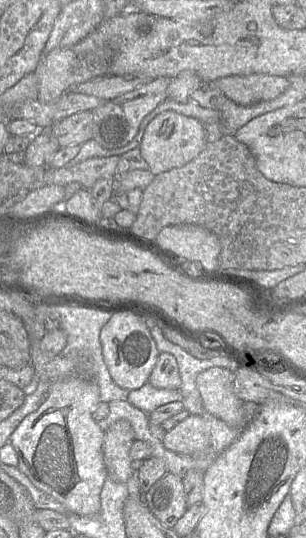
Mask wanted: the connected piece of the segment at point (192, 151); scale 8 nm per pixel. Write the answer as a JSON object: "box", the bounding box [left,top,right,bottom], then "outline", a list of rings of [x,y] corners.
{"box":[139,111,207,175],"outline":[[[174,111],[157,115],[145,128],[139,149],[153,175],[179,168],[196,158],[207,145],[205,130],[200,121]]]}

